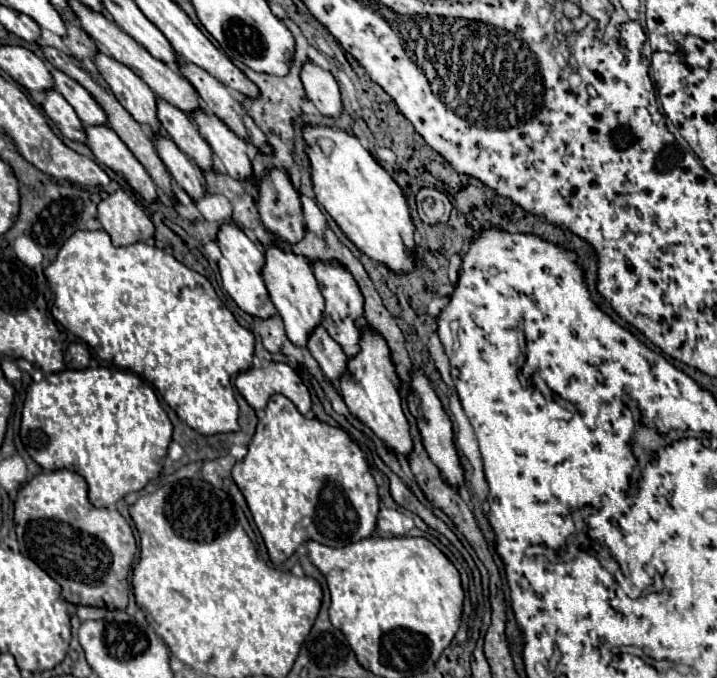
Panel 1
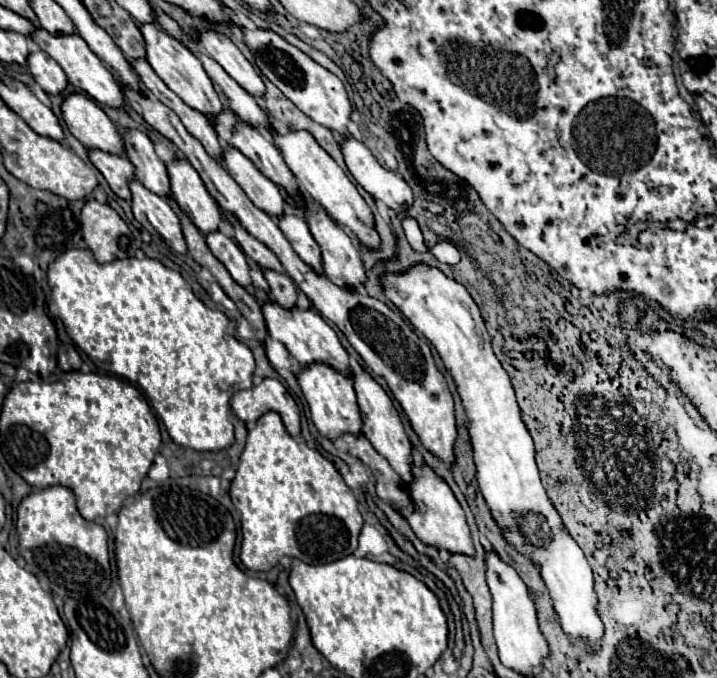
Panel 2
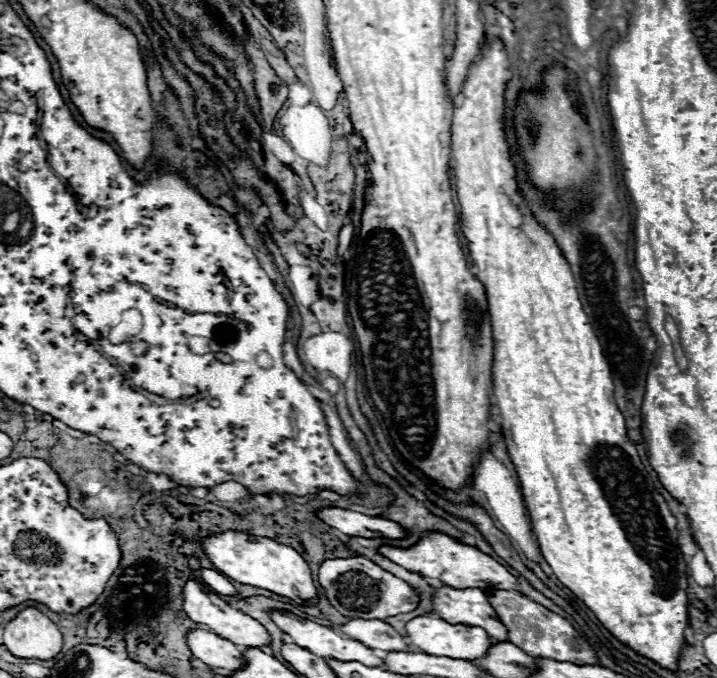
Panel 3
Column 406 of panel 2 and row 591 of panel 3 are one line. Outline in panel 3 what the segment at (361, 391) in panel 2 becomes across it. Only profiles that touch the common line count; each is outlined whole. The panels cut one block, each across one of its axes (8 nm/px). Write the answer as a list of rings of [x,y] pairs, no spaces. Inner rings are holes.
[[[438,588],[434,596],[434,614],[450,624],[476,624],[498,642],[508,642],[508,628],[498,620],[496,610],[482,590]]]

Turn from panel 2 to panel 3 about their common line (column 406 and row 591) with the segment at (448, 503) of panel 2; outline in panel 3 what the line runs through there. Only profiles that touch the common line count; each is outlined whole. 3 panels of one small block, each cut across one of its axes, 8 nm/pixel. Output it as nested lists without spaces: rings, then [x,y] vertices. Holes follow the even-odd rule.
[[[430,534],[424,536],[416,546],[412,548],[392,548],[392,546],[382,546],[380,554],[396,562],[398,566],[424,574],[428,578],[436,578],[452,588],[480,588],[480,590],[518,590],[518,578],[512,576],[502,564],[498,564],[492,556],[480,552],[478,548],[466,546],[456,542],[454,538],[446,534]]]

